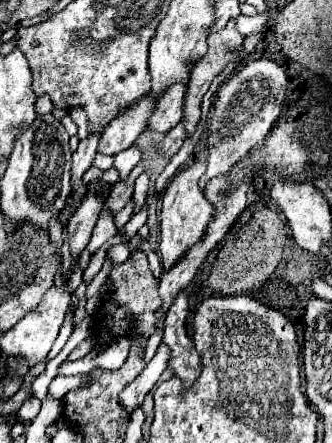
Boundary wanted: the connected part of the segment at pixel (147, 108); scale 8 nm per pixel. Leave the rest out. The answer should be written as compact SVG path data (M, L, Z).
M149 94L141 100L141 104L137 104L137 108L129 108L129 112L123 112L117 120L113 120L113 124L109 124L109 128L101 134L97 152L115 156L133 146L137 136L145 130L145 120L149 118L149 112L153 112L155 102L157 98Z

